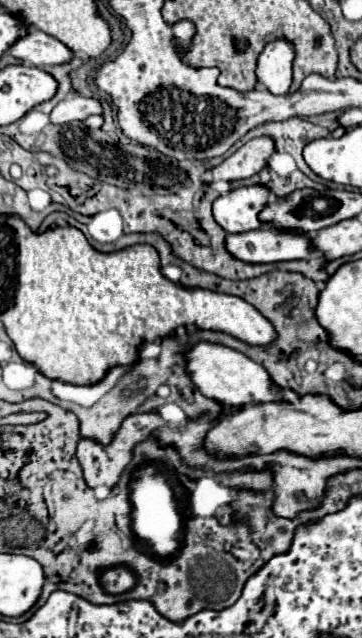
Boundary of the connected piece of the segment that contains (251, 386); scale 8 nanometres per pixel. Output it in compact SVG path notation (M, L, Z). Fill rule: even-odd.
M201 342L191 352L187 352L187 356L189 356L189 374L193 376L193 382L197 384L201 394L219 404L241 408L247 404L267 404L285 400L277 394L279 386L275 386L269 372L241 352L233 352L231 348L225 348L221 344Z

